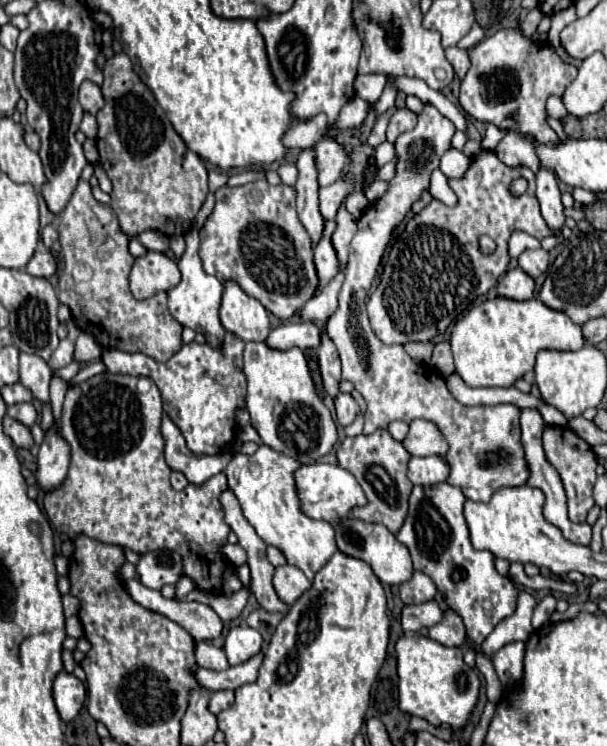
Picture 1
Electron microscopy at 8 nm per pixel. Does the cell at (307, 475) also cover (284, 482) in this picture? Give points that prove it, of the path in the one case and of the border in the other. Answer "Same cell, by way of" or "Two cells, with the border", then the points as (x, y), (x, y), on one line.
Two cells, with the border (303, 465), (294, 474), (297, 495), (299, 495), (301, 502), (301, 511), (304, 511), (305, 515), (310, 516), (310, 518), (325, 520), (334, 525)

